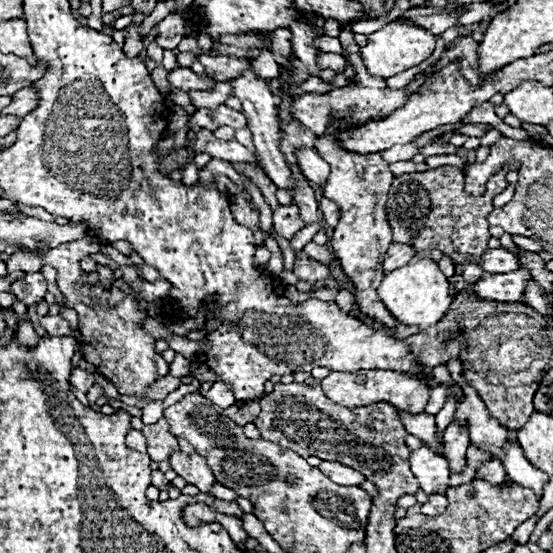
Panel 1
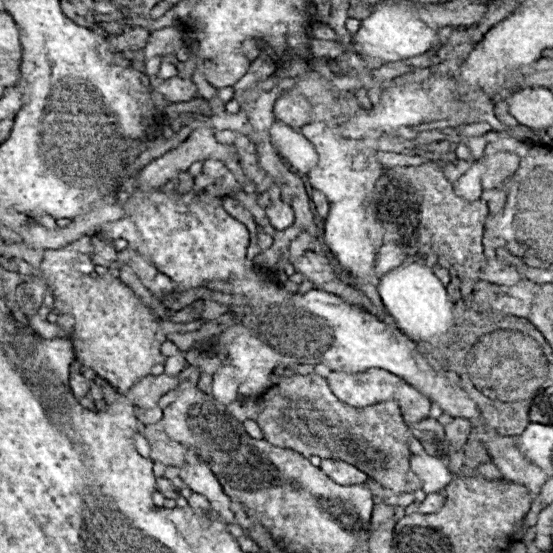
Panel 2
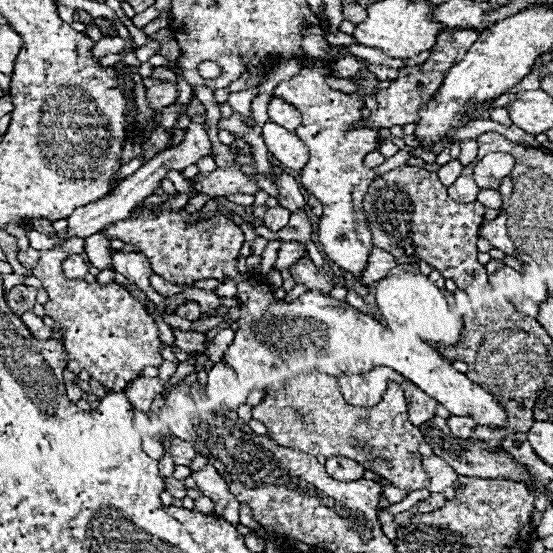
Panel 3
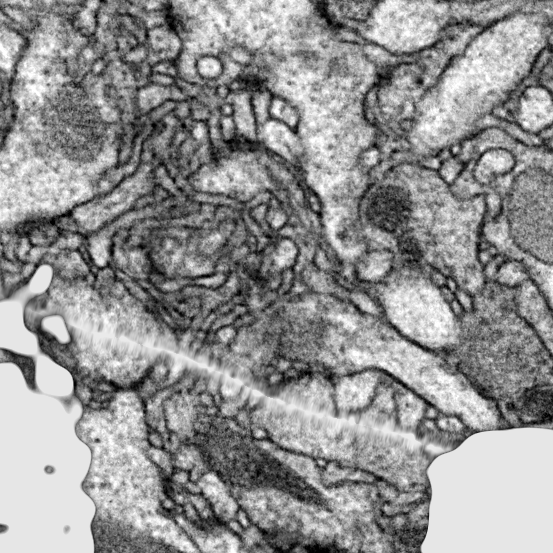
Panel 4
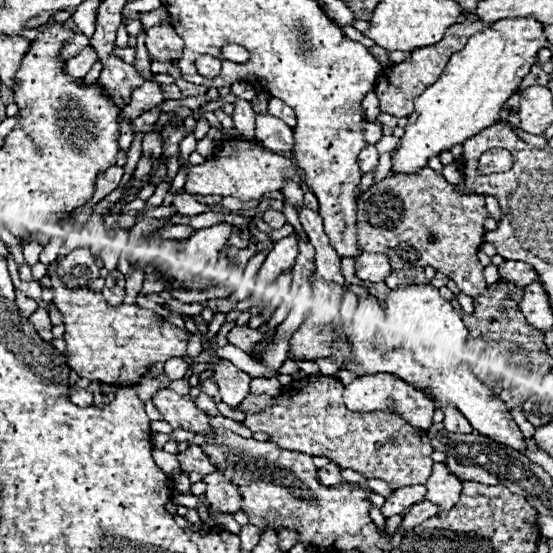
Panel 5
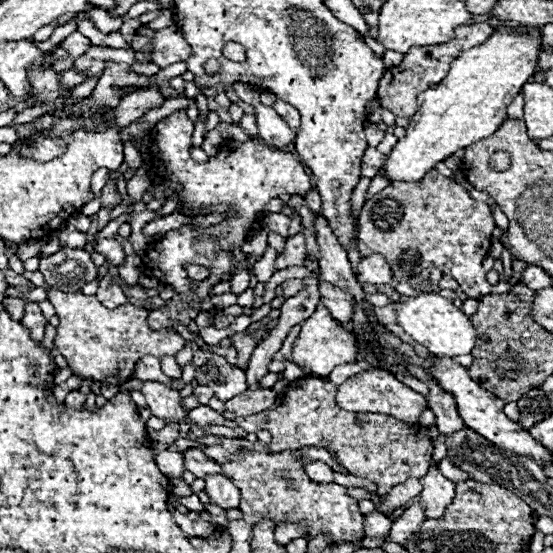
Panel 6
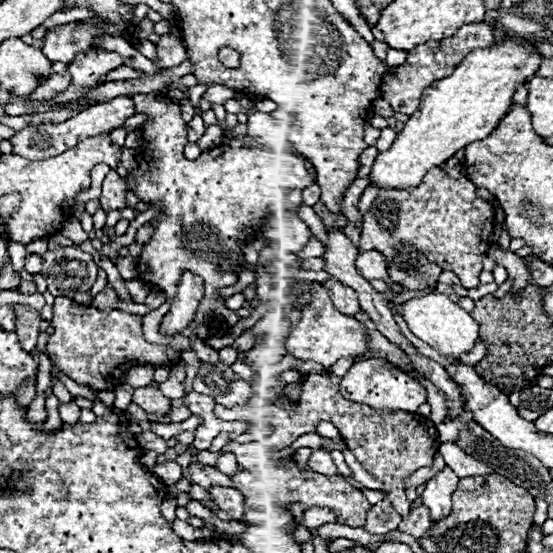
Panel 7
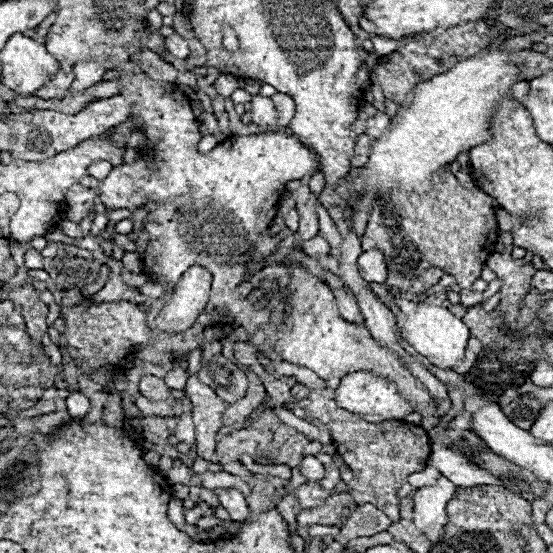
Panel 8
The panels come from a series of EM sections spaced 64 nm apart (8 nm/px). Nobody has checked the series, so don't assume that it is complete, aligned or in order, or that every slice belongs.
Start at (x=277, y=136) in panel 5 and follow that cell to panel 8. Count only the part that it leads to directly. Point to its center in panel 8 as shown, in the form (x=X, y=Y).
(x=263, y=113)

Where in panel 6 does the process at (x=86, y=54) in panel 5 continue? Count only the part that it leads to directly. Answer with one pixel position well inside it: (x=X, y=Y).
(x=70, y=79)

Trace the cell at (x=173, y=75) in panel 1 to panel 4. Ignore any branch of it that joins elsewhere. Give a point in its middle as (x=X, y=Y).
(x=151, y=97)

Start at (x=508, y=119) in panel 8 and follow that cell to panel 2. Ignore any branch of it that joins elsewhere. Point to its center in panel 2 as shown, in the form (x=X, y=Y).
(x=551, y=198)

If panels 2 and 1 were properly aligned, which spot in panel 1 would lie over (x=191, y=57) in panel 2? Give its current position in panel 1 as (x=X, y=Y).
(x=191, y=47)

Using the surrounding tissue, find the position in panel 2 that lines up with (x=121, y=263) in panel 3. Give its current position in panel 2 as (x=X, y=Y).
(x=126, y=261)

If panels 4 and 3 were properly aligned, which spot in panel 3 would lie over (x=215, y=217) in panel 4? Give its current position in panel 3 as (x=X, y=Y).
(x=215, y=220)

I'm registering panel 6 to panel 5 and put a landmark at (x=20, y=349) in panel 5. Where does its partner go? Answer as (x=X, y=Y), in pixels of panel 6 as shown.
(x=15, y=347)

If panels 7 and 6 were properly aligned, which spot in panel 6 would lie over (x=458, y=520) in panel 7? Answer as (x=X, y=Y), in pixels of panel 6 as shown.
(x=453, y=530)

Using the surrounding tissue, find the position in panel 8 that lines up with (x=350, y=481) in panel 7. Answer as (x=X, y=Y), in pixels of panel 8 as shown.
(x=338, y=484)

